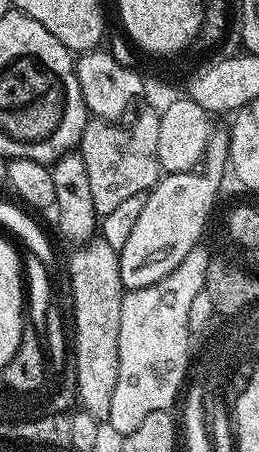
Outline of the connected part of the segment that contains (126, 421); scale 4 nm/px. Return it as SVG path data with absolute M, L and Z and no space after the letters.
M197 247L166 275L166 279L158 279L150 287L130 289L122 299L122 323L118 323L118 383L114 383L114 399L110 399L110 411L106 421L112 424L112 429L119 435L133 433L139 429L151 413L163 414L162 406L172 400L177 381L184 368L184 342L190 323L190 303L194 303L194 295L204 292L206 275L210 258L204 247Z

